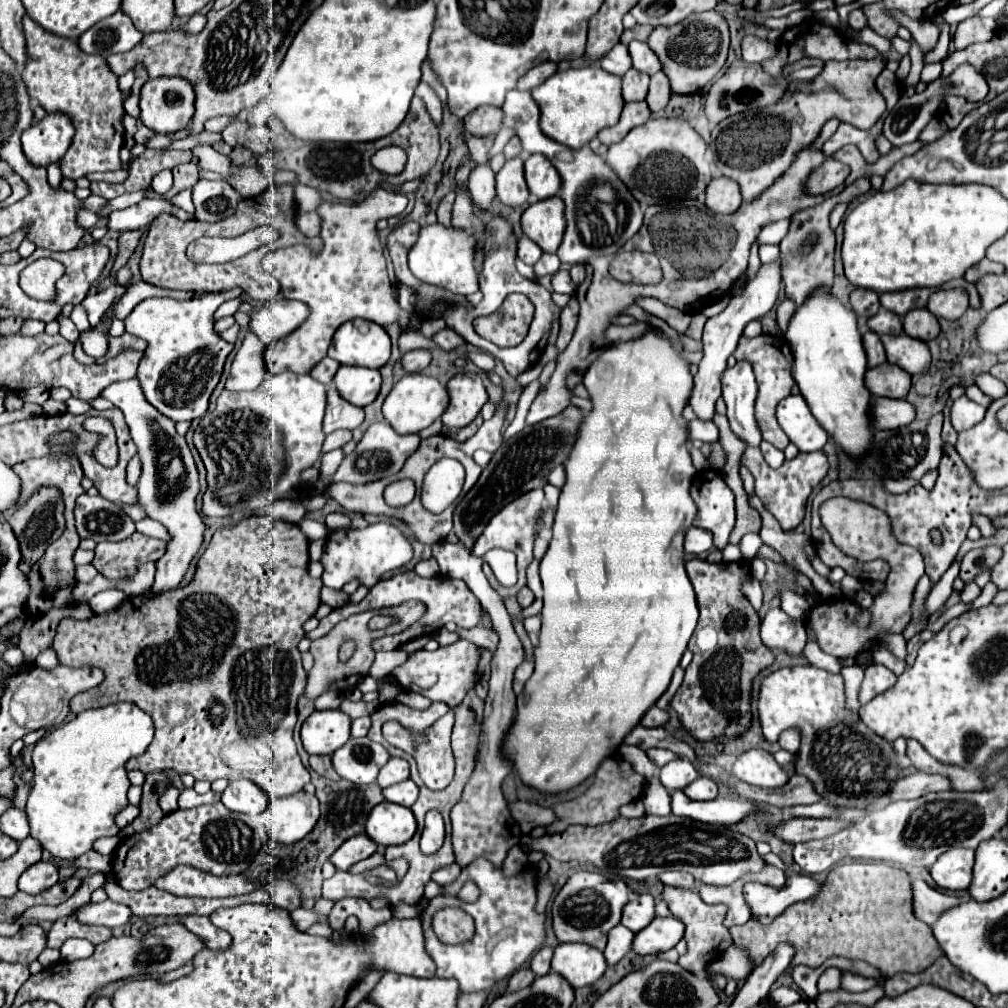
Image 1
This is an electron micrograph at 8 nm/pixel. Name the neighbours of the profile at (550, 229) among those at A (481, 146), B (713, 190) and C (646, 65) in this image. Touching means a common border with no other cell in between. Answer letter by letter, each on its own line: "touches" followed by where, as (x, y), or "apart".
A: apart
B: apart
C: apart

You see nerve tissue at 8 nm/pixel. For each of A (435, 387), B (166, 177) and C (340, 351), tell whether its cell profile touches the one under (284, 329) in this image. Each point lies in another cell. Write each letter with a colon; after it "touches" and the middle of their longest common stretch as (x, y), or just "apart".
A: apart
B: apart
C: apart

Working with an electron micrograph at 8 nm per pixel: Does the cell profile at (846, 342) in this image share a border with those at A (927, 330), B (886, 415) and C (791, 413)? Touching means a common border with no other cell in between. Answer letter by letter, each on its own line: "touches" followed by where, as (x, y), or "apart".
A: apart
B: touches (868, 414)
C: touches (814, 415)

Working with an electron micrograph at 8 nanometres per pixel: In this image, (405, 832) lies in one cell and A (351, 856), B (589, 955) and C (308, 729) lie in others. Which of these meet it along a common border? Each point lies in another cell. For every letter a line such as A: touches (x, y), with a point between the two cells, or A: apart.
A: touches (371, 839)
B: apart
C: apart

